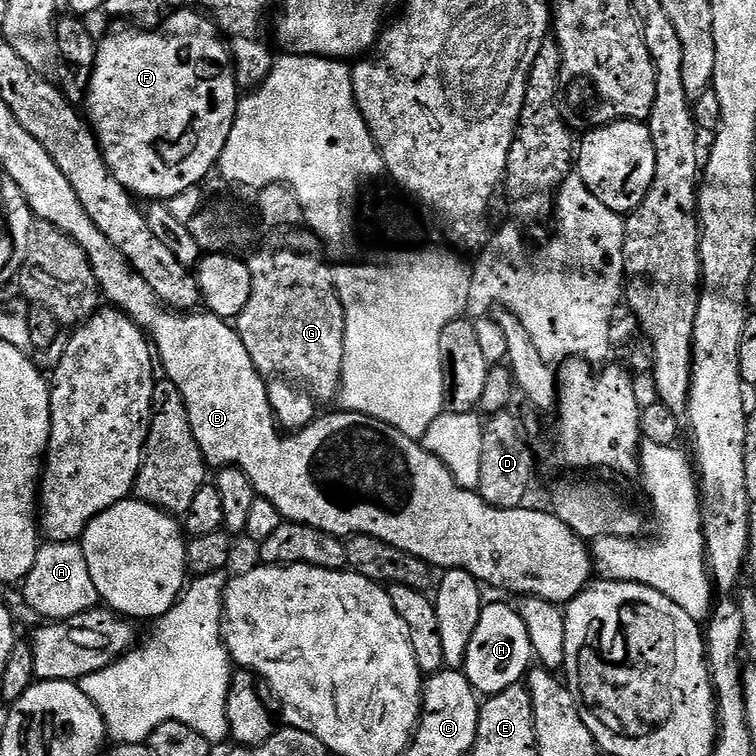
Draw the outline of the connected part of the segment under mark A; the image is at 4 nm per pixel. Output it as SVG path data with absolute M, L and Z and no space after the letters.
M76 542L71 544L45 543L37 551L36 557L34 558L34 566L28 571L28 575L24 577L22 587L24 587L25 602L38 615L44 616L40 618L48 622L70 622L78 614L88 612L91 608L97 607L101 603L98 586L94 586L94 578L90 578L90 566L86 566L84 549Z

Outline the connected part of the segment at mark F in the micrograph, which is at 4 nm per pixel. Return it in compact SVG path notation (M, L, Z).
M200 10L173 11L171 15L169 15L167 19L161 23L159 28L153 28L151 30L141 30L135 26L124 26L121 28L124 28L121 30L121 32L112 32L108 37L105 38L105 40L101 39L99 41L96 49L96 63L93 64L90 69L90 75L92 75L92 77L90 77L88 80L88 112L86 111L86 120L95 135L96 143L100 145L100 153L104 156L106 166L112 171L113 178L115 178L126 191L132 193L133 197L139 198L141 201L167 202L175 198L178 194L182 194L186 190L200 186L200 183L202 183L203 180L211 174L211 172L213 175L214 169L220 163L220 155L226 146L226 138L230 138L230 130L232 129L232 122L236 118L236 106L238 103L238 95L236 96L236 92L238 93L238 85L236 83L236 69L232 62L232 53L229 45L226 43L225 37L218 31L215 23L213 23L213 21L209 19L209 17L205 15L203 11Z

